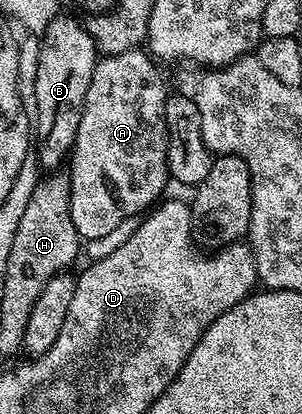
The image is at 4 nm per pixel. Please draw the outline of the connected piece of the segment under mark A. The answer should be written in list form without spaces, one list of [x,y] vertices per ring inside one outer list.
[[[132,48],[123,54],[102,55],[91,74],[87,102],[67,164],[71,222],[75,222],[82,241],[101,240],[124,220],[140,217],[162,199],[161,191],[165,183],[170,183],[165,121],[167,89],[156,67],[160,68],[148,51]]]

